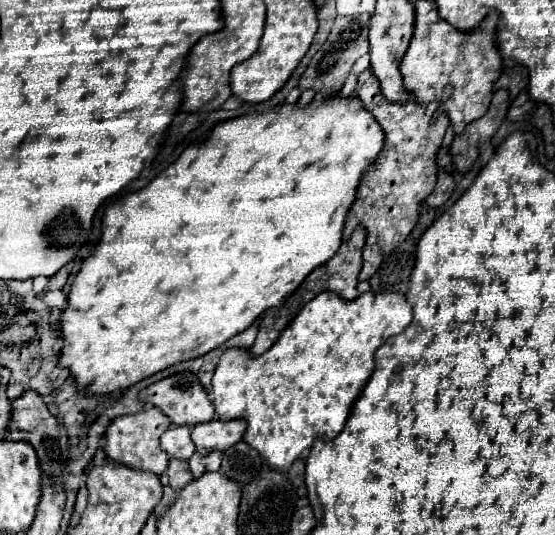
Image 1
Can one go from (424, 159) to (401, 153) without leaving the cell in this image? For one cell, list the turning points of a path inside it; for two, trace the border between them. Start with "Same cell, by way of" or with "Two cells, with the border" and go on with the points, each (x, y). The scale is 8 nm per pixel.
Same cell, by way of (425, 153)

